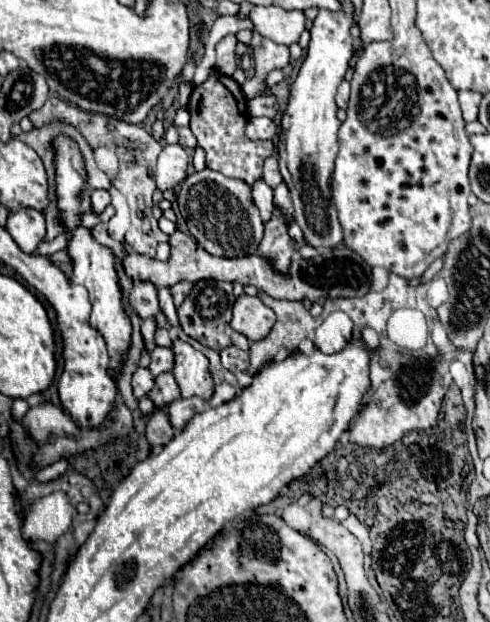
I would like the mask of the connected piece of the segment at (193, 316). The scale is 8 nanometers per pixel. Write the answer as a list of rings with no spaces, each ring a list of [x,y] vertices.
[[[200,280],[194,284],[192,292],[186,296],[182,306],[178,308],[178,318],[182,330],[202,342],[202,346],[208,346],[216,352],[228,348],[228,346],[238,346],[242,350],[250,348],[250,340],[242,336],[240,332],[230,328],[230,318],[232,318],[232,304],[234,304],[234,294],[232,294],[232,284],[230,282],[218,282],[218,280]]]

